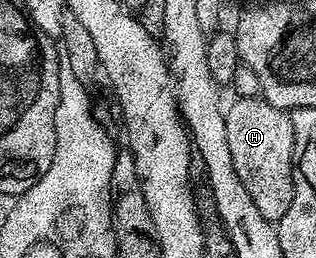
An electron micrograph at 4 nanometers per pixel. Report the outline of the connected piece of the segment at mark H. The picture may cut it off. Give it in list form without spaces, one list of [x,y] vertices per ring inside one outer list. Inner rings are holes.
[[[259,96],[257,98],[239,98],[236,97],[234,110],[230,112],[229,131],[230,145],[232,153],[232,164],[236,168],[236,176],[240,176],[240,184],[244,184],[244,188],[248,192],[248,196],[252,196],[255,201],[256,208],[260,212],[260,216],[264,216],[264,220],[277,223],[284,216],[284,212],[288,212],[288,204],[292,204],[292,196],[294,195],[294,133],[292,132],[292,120],[289,113],[280,108],[276,108],[272,104],[268,104],[266,99]]]

